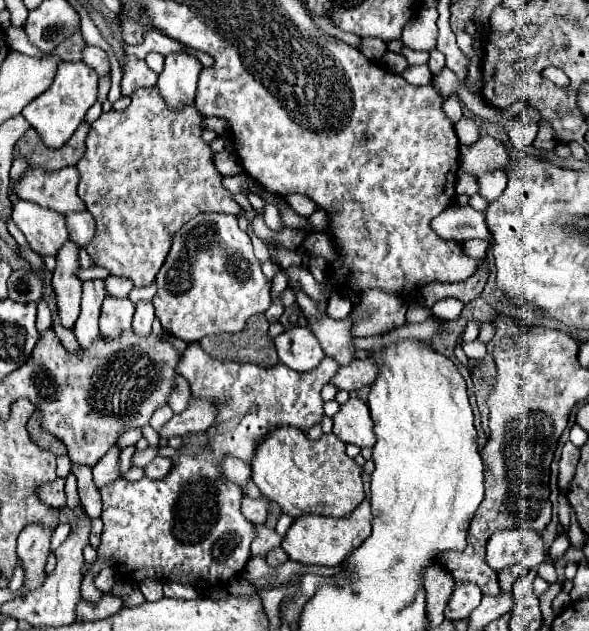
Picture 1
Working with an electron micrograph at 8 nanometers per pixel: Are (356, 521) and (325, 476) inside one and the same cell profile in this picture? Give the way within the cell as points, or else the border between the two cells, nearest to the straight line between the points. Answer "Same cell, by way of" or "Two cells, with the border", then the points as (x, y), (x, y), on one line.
Two cells, with the border (292, 519), (309, 514), (347, 517), (366, 499)

